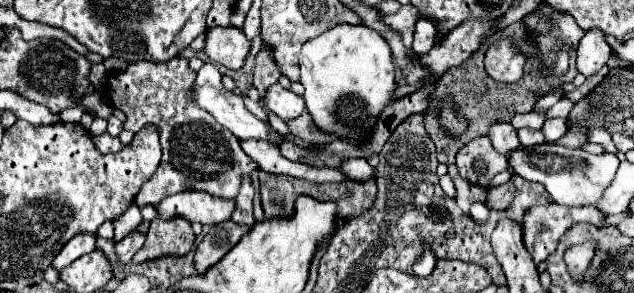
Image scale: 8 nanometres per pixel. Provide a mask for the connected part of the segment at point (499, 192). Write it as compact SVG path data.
M509 180L507 184L501 184L487 192L487 204L495 210L507 210L513 204L513 196L515 196L515 186L511 186Z

